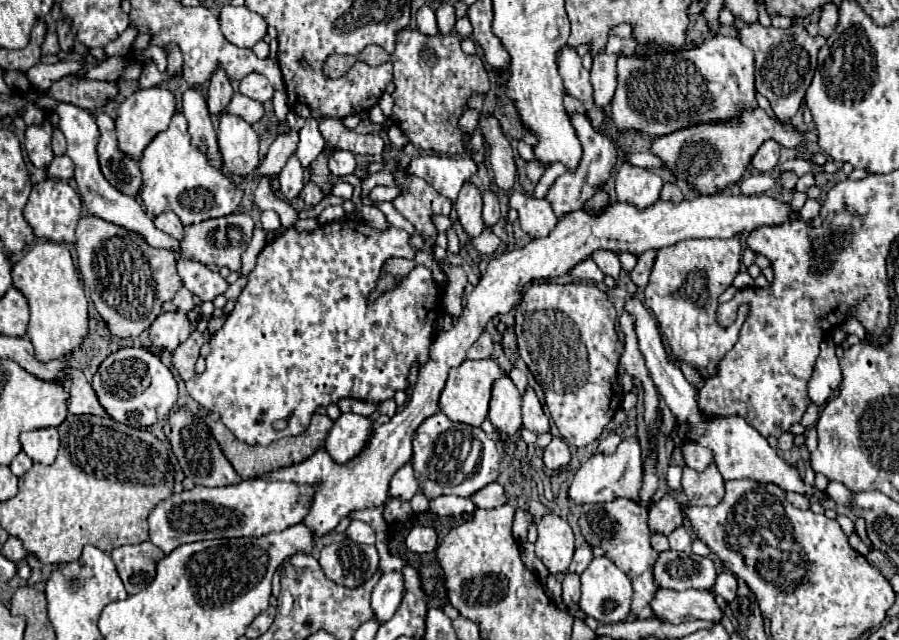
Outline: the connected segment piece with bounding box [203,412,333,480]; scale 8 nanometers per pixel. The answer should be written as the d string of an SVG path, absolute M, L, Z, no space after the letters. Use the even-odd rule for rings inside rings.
M209 412L209 414L203 418L203 422L207 424L207 428L211 430L213 438L219 442L223 454L227 456L227 460L231 462L231 466L235 468L235 472L237 472L243 480L251 480L251 478L257 478L257 476L261 476L261 474L265 474L265 472L271 472L271 470L277 470L277 468L287 468L287 466L291 466L291 464L301 464L301 462L307 460L317 448L323 446L325 438L327 438L327 432L329 432L329 428L331 428L331 424L333 424L333 420L331 420L329 416L325 416L325 414L315 414L315 416L311 418L311 424L309 424L309 428L305 430L305 434L299 434L297 438L281 438L281 440L269 444L269 446L249 446L249 444L245 444L245 442L239 442L239 440L219 422L219 416L217 416L217 414Z

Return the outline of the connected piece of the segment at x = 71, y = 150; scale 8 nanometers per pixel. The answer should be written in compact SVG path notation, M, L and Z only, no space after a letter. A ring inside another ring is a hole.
M61 102L57 106L57 114L59 114L59 128L61 132L65 134L67 138L67 156L73 160L75 164L75 182L77 182L77 188L79 188L79 194L81 194L81 200L83 200L83 206L93 214L93 216L99 216L107 222L113 222L117 226L123 226L131 232L137 232L145 238L145 242L153 248L165 248L165 250L173 250L177 252L179 250L179 242L171 236L167 236L165 232L157 230L153 220L145 214L145 210L141 208L141 204L131 198L131 196L125 196L121 194L115 186L111 186L105 176L101 174L99 170L99 160L97 160L97 138L99 138L99 130L97 130L97 124L95 124L95 118L89 110L83 110L79 106L73 106L73 104L65 104Z

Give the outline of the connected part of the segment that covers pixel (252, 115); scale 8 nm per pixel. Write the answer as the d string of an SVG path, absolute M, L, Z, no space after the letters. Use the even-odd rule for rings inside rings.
M239 92L233 94L229 106L223 110L223 114L235 114L239 118L243 118L245 122L253 124L257 122L261 116L263 116L263 104L257 102L257 100L251 100Z

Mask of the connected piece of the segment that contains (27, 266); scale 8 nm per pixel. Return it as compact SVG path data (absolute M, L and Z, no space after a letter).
M39 242L35 244L15 266L13 266L13 286L27 298L31 320L27 336L35 346L35 358L39 362L51 362L55 358L65 358L77 350L89 330L87 318L87 298L73 266L73 258L63 244Z

